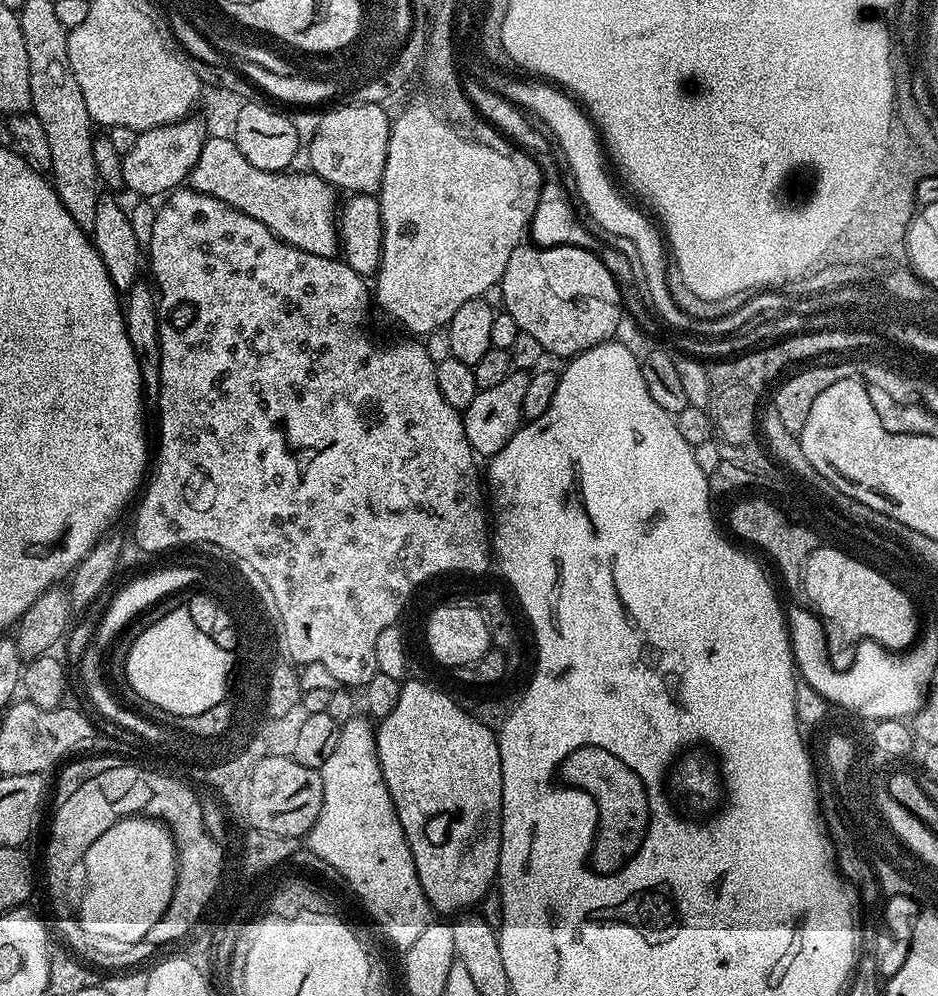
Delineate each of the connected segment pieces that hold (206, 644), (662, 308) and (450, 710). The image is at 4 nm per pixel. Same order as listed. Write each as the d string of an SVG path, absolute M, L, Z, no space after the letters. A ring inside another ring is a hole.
M182 607L171 611L149 629L143 630L136 640L127 645L123 674L130 687L161 712L171 717L198 715L217 706L229 694L228 675L233 675L234 666L232 670L232 660L228 656L231 656L229 649L218 646L214 638L206 638L206 634L202 634L202 630L194 626L194 618L190 618L187 607Z
M515 78L511 84L500 84L500 88L504 88L505 99L519 106L525 113L531 114L537 121L540 119L545 124L543 127L550 133L551 139L556 144L557 142L560 143L560 148L564 151L565 158L568 159L568 168L572 171L572 180L576 183L576 192L580 195L585 210L592 215L593 222L598 227L605 228L610 235L621 236L622 239L629 240L636 247L634 260L642 273L642 284L646 289L647 299L650 301L651 307L652 304L656 307L657 314L670 327L677 328L680 332L693 332L694 335L692 336L696 338L711 338L716 334L729 332L729 329L739 328L740 324L744 324L744 321L752 317L757 310L772 308L778 304L778 296L775 291L763 291L759 294L749 295L748 300L740 310L728 317L721 318L721 320L692 320L683 313L674 304L674 299L670 294L670 286L667 285L669 257L666 255L665 241L662 239L656 224L648 228L652 220L647 215L643 216L638 209L631 208L616 193L616 188L612 185L607 170L604 169L606 156L602 151L601 137L591 119L586 115L583 107L571 95L561 91L559 87L548 82L532 80L524 81L521 78ZM535 82L540 84L535 84Z
M408 678L400 685L400 693L398 694L398 706L394 706L394 710L390 710L390 714L386 714L386 718L379 721L376 728L376 761L380 763L380 769L382 770L382 778L386 782L386 786L390 790L390 798L394 802L396 807L396 813L398 814L398 822L402 822L402 830L406 834L406 842L410 846L410 850L414 854L414 866L418 870L418 882L422 886L422 890L426 894L428 904L431 906L433 913L440 914L440 912L456 912L452 914L460 914L465 910L472 910L479 905L480 901L484 899L484 895L490 891L491 888L497 883L498 873L500 871L500 847L502 846L502 758L500 757L500 741L497 733L491 728L482 726L482 722L478 722L478 718L472 716L471 711L467 707L463 708L460 704L455 704L450 697L444 692L439 692L436 688L431 688L428 684L423 684L420 680L412 680Z

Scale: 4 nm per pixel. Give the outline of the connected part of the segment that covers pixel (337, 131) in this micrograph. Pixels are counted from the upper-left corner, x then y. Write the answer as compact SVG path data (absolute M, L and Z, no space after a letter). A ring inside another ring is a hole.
M344 104L341 108L332 108L324 117L320 120L320 125L316 128L316 133L312 136L312 141L307 141L306 152L308 148L308 164L307 167L311 171L315 172L317 176L320 176L327 182L327 184L332 185L333 188L337 190L343 190L345 188L345 193L348 194L376 194L380 190L380 179L384 173L384 167L386 166L386 152L388 150L388 139L392 134L392 120L390 116L387 116L382 109L376 104Z

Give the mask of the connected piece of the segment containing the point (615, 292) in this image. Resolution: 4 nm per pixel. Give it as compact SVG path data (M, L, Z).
M523 242L510 254L506 270L498 285L498 293L504 299L503 311L518 322L521 332L530 334L541 343L545 353L571 358L594 346L611 341L616 335L618 320L622 315L620 287L606 270L604 263L592 252L574 246L541 248L531 242Z

